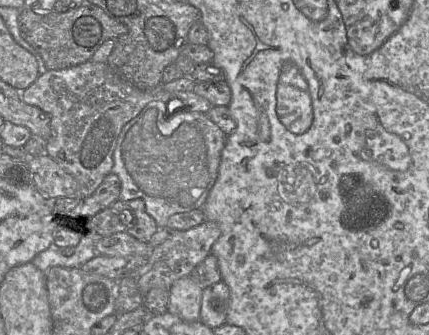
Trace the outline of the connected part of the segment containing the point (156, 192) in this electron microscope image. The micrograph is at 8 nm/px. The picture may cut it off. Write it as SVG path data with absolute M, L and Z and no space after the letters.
M154 99L146 105L141 112L132 120L130 120L121 130L116 146L113 152L113 167L112 173L116 174L121 182L121 190L119 199L127 202L134 199L141 199L144 201L145 210L156 222L158 228L166 228L167 222L171 216L181 212L189 212L194 209L202 209L210 190L212 189L219 172L221 161L221 153L226 144L227 135L210 120L206 113L188 111L182 108L170 111L169 104Z

